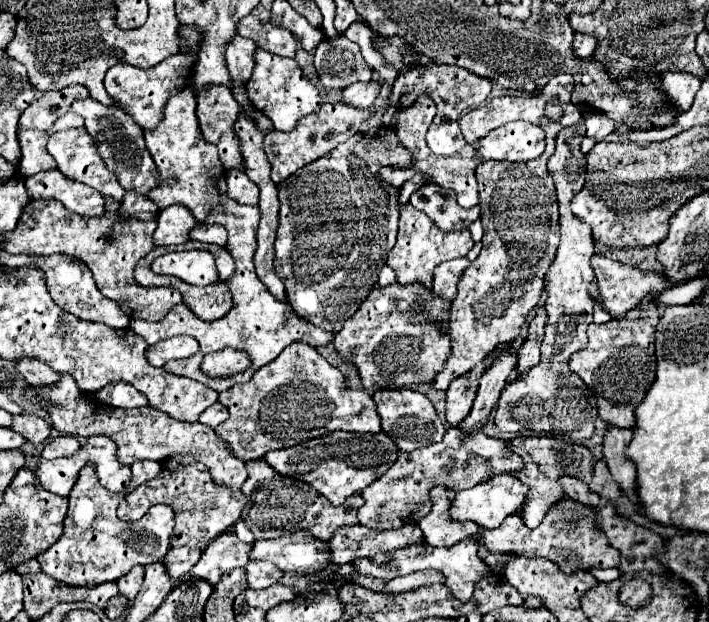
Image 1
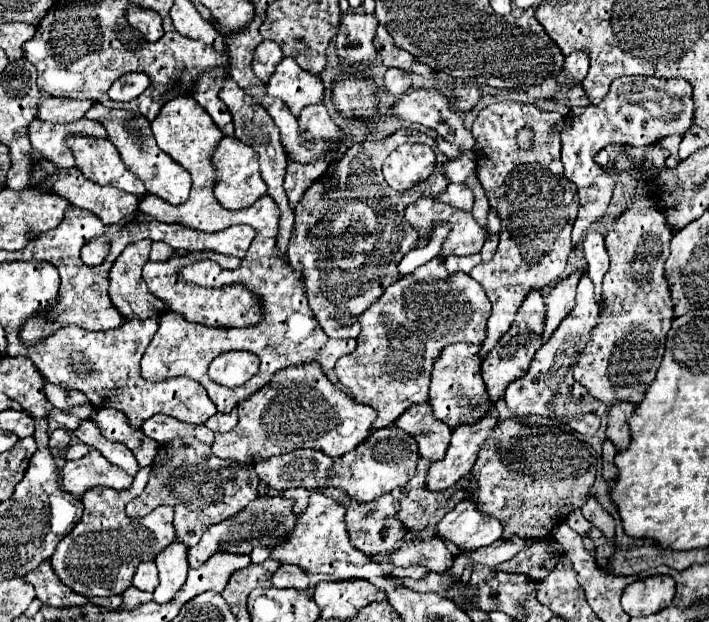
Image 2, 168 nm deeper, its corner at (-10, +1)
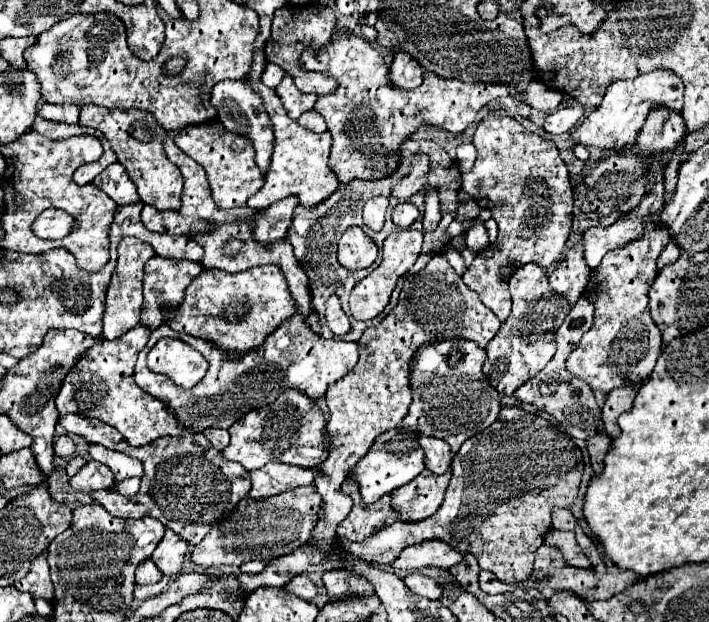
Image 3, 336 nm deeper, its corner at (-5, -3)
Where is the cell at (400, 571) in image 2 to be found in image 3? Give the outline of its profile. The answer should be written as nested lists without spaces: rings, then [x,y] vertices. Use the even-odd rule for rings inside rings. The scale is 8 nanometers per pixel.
[[[418,571],[408,573],[408,575],[404,577],[404,583],[406,583],[414,593],[418,593],[418,595],[422,595],[422,597],[428,597],[428,599],[438,599],[438,595],[442,595],[442,589],[438,587],[436,579],[426,577],[426,575],[418,573]]]

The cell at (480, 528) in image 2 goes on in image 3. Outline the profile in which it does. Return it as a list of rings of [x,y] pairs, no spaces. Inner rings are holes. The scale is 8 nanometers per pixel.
[[[440,539],[424,541],[406,547],[400,557],[392,563],[392,567],[398,569],[422,569],[422,567],[438,567],[438,569],[450,569],[456,563],[460,563],[464,557],[462,551],[454,549],[450,543],[444,543]]]

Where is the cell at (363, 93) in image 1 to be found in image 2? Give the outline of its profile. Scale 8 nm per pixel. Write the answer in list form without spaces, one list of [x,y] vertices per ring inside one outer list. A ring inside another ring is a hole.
[[[387,69],[385,73],[385,89],[391,95],[403,95],[411,87],[411,73],[403,69]]]

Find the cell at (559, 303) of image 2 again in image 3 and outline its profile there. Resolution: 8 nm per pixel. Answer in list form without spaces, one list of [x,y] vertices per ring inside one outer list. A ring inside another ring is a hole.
[[[582,243],[574,245],[566,259],[550,273],[550,287],[564,297],[570,305],[578,301],[578,297],[586,291],[586,283],[590,281],[590,269],[584,261]]]

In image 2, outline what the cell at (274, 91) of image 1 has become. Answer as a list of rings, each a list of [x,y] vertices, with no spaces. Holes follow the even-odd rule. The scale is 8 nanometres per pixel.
[[[291,57],[281,59],[267,83],[267,95],[283,99],[295,117],[299,117],[303,107],[321,103],[323,93],[323,81],[317,75],[303,71]]]

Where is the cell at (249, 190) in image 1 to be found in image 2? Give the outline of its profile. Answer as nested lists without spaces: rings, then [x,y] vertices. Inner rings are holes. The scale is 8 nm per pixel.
[[[223,137],[219,147],[215,147],[213,151],[213,167],[217,171],[217,177],[215,177],[215,199],[225,207],[225,209],[245,209],[245,207],[251,207],[265,191],[265,181],[261,179],[261,173],[259,173],[259,163],[257,163],[257,153],[247,147],[245,143],[241,143],[239,139],[235,137]]]

